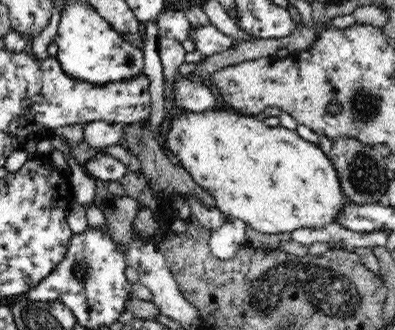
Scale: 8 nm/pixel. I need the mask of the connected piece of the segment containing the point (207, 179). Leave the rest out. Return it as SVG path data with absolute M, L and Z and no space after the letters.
M226 107L204 112L183 111L180 117L166 122L160 139L165 151L184 167L199 186L214 196L217 208L230 218L242 220L250 227L270 234L291 233L294 229L308 227L322 229L334 224L344 205L351 203L340 186L338 172L330 158L318 144L298 136L296 130L282 126L268 127L256 118L236 114Z

